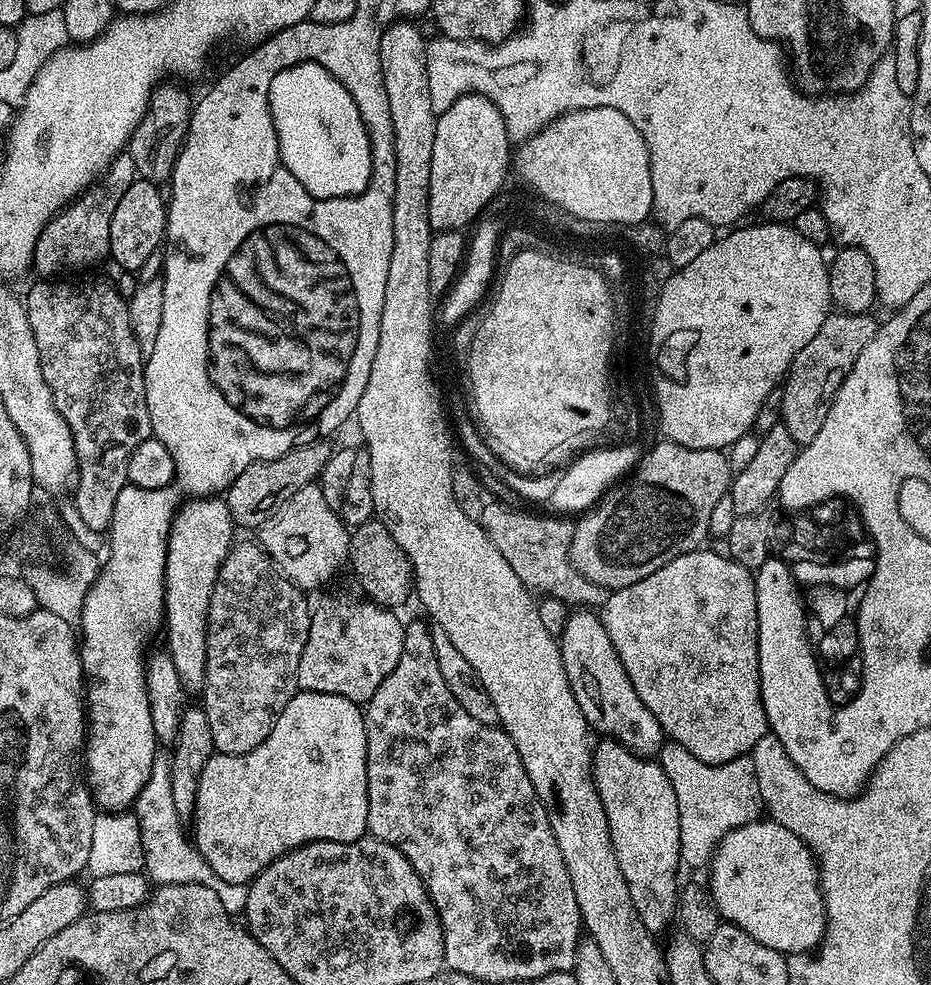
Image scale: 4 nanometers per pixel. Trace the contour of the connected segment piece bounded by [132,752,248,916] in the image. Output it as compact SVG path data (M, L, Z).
M158 752L152 760L150 774L132 806L141 831L145 875L157 885L194 884L206 886L207 889L218 894L220 903L229 915L241 915L248 897L247 885L230 883L219 878L218 874L210 869L210 864L191 844L191 841L189 839L187 841L182 836L180 830L182 824L175 809L174 796L171 793L171 769L172 763L169 755Z

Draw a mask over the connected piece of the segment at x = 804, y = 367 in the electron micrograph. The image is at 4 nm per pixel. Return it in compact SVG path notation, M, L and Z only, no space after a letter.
M833 311L822 322L822 330L798 350L788 367L788 374L782 384L781 421L790 430L790 438L794 438L797 446L814 442L818 438L818 430L822 430L822 422L826 422L826 414L830 410L833 398L838 394L842 382L850 374L854 362L858 362L858 354L862 354L862 346L870 338L874 338L878 327L875 315L866 312Z

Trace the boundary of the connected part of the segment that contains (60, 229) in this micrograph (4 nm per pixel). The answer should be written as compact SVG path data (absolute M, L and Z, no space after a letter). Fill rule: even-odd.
M116 166L105 172L88 191L81 192L46 225L32 255L32 268L37 272L37 277L60 278L63 272L80 272L108 256L110 221L114 219L114 209L118 207L122 194L126 194L138 178L135 171L125 168Z

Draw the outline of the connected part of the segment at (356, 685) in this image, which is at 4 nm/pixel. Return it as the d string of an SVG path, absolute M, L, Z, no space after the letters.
M329 587L323 593L325 596L311 609L312 621L308 631L308 641L302 650L302 658L298 662L296 687L305 692L338 694L342 698L353 700L355 704L364 706L370 698L374 698L374 692L378 690L378 686L386 682L390 670L398 666L398 658L402 658L406 624L405 621L402 622L396 617L397 613L393 609L375 604L365 596L360 587L351 587Z

